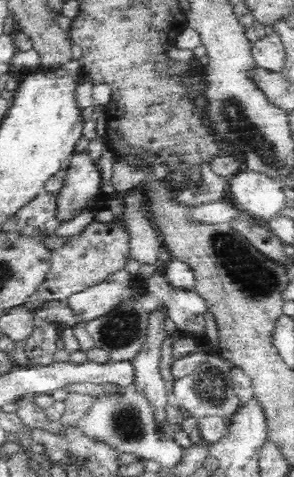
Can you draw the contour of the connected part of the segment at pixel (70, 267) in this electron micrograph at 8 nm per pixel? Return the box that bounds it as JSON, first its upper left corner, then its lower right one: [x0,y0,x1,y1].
[22,218,131,312]

